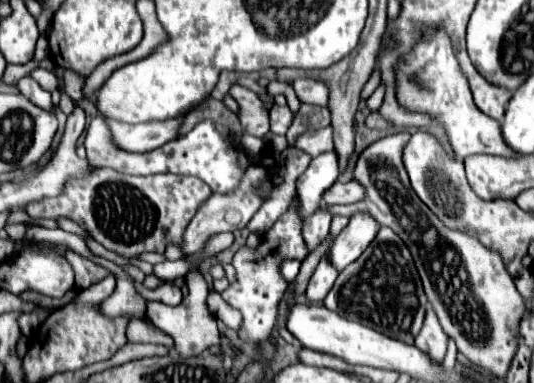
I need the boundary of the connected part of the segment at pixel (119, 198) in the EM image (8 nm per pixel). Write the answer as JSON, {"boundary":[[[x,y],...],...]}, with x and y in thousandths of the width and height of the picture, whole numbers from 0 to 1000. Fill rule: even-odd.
{"boundary":[[[182,439],[155,465],[125,470],[110,512],[54,527],[47,548],[58,569],[125,564],[200,653],[212,653],[234,674],[253,674],[264,658],[305,663],[313,632],[328,632],[335,642],[343,595],[354,585],[358,564],[365,564],[388,507],[395,507],[395,491],[365,460],[238,460],[208,439]]]}

